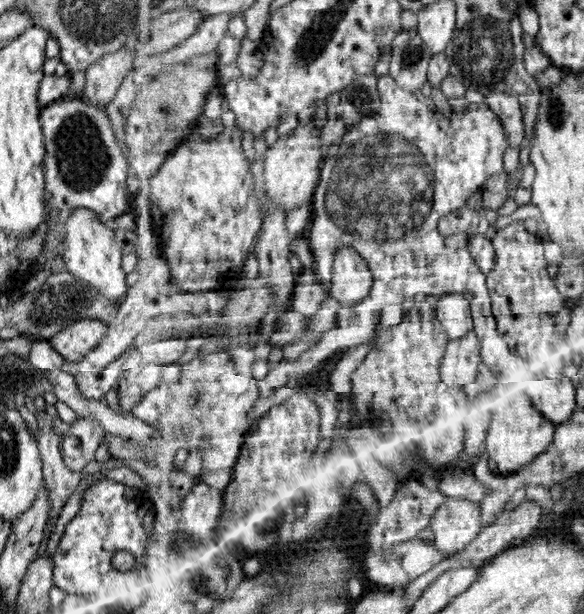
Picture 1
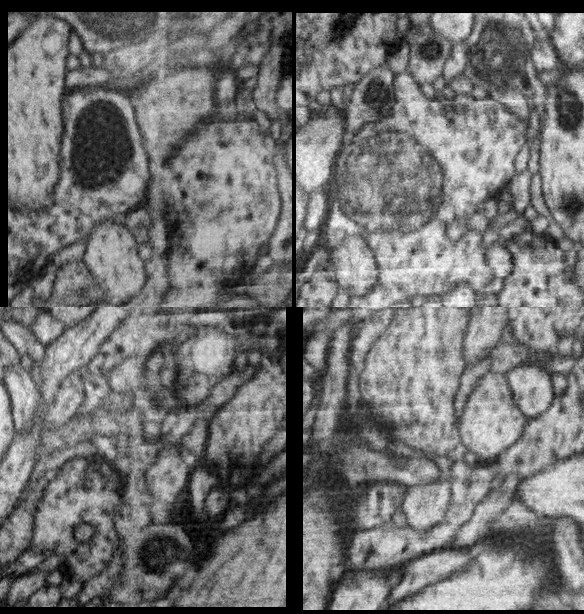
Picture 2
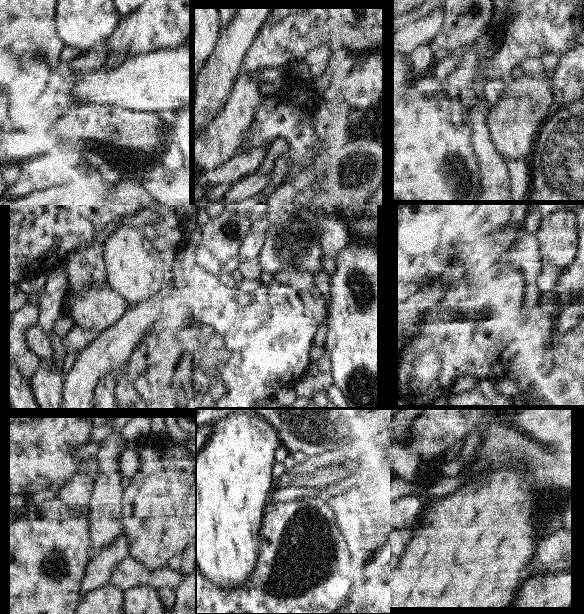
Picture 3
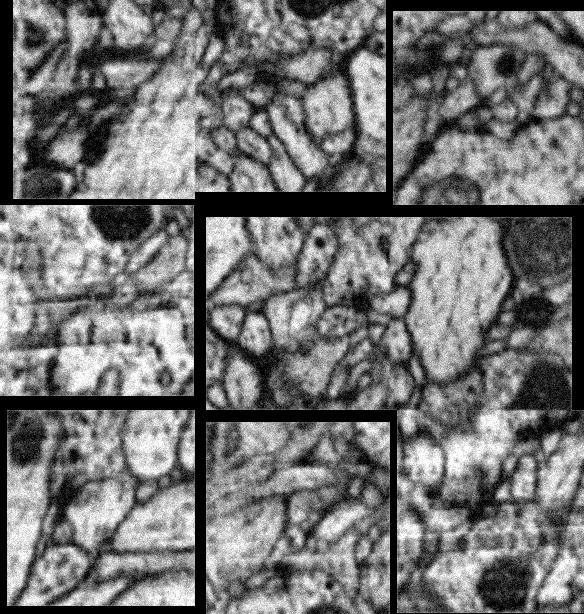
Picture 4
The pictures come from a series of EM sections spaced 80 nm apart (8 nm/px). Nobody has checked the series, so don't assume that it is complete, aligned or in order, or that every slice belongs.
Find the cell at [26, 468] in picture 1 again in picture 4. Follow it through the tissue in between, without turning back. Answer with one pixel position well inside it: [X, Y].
[276, 239]

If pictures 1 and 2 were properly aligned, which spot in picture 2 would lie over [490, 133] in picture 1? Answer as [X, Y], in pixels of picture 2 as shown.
[502, 136]

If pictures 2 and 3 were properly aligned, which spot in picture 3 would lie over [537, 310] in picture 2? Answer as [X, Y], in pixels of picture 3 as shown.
[147, 526]

